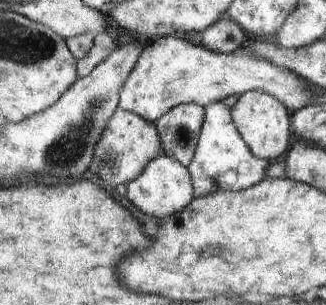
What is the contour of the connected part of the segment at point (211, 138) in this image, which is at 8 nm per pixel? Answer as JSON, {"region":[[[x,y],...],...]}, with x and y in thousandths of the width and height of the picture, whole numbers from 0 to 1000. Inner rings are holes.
{"region":[[[660,331],[626,354],[623,416],[601,475],[598,521],[577,541],[580,567],[589,570],[592,633],[604,646],[629,646],[653,639],[666,620],[727,630],[794,603],[813,584],[810,570],[828,528],[776,508],[758,466],[724,423],[709,351],[696,351],[681,331]]]}

